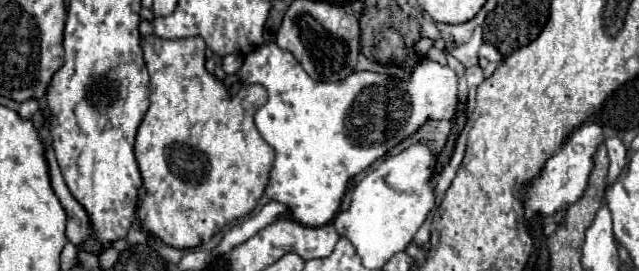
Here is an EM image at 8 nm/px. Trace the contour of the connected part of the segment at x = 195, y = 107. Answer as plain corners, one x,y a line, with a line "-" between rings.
149,36
149,40
141,42
141,48
145,54
145,62
149,66
150,96
149,110
137,130
137,142
134,144
135,158
139,164
141,176
143,176
143,184
147,188
147,198
143,200
137,214
141,220
141,226
145,230
149,230
151,234
159,236
165,244
169,244
173,248
195,248
203,242
209,242
225,224
249,214
257,206
257,202
269,182
269,170
273,166
273,148
261,138
261,134
253,122
255,112
267,102
267,90
261,84
243,84
243,86
239,86
235,96
229,96
229,88
215,74
207,72
207,68
205,68
205,42
199,36
189,36
189,38
179,38
179,40
165,40
159,36

